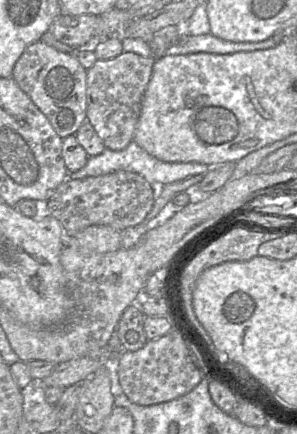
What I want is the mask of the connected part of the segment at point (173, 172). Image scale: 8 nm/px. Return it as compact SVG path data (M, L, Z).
M132 141L125 149L121 151L112 151L105 148L101 154L88 157L88 161L83 168L76 172L68 172L67 179L83 179L91 176L101 176L119 170L126 170L140 174L153 186L164 186L197 174L205 174L209 170L209 167L206 164L200 164L197 162L161 161L150 155L137 143Z

